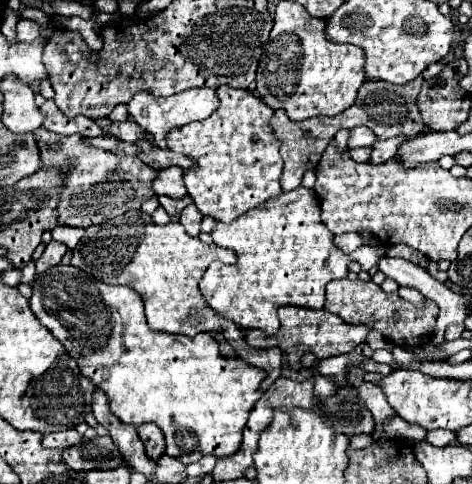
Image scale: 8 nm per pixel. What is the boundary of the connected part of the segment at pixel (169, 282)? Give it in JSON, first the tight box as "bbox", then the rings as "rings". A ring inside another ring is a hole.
{"bbox":[70,210,257,359],"rings":[[[134,210],[134,212],[120,216],[118,220],[110,222],[110,224],[88,228],[72,252],[74,252],[74,256],[72,256],[70,264],[74,268],[88,272],[90,276],[98,278],[104,284],[124,284],[124,286],[136,290],[142,296],[148,326],[152,330],[170,332],[170,334],[184,334],[190,338],[196,336],[198,332],[220,332],[230,342],[238,357],[244,359],[248,354],[257,352],[245,342],[244,332],[238,330],[238,326],[234,322],[222,320],[212,310],[208,310],[208,306],[206,306],[206,302],[202,302],[202,296],[198,290],[198,282],[200,282],[202,274],[206,272],[206,268],[214,260],[236,260],[236,254],[232,250],[220,248],[216,244],[208,246],[208,244],[200,242],[198,238],[188,236],[180,222],[170,222],[166,226],[158,226],[152,222],[152,218],[148,214],[144,214],[142,210]]]}

